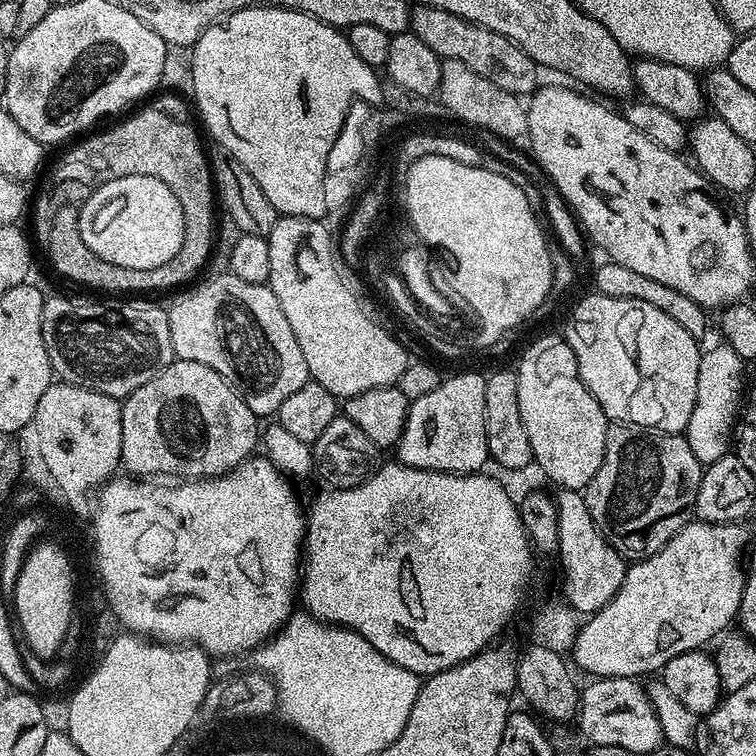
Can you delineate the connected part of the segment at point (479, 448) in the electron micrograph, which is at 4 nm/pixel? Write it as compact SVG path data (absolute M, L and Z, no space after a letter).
M460 372L457 376L445 375L438 387L430 390L430 394L424 395L423 398L411 401L408 406L408 417L406 418L406 426L402 430L400 440L394 449L395 459L399 463L410 466L411 468L421 468L422 470L430 470L431 472L456 472L460 476L476 474L481 471L480 468L485 463L489 463L488 447L486 446L486 376L480 372Z

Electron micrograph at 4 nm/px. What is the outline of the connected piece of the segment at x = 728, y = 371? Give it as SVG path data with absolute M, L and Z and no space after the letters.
M717 344L717 348L712 348L709 352L707 349L701 355L696 401L686 429L690 450L694 450L694 458L698 458L702 466L729 455L730 445L734 440L734 429L738 423L738 413L742 408L742 397L746 392L745 361L741 360L738 354L734 354L734 350L730 350L727 344Z

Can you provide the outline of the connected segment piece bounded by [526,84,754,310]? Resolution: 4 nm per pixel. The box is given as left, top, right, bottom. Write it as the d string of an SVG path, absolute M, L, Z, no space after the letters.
M552 84L549 88L537 87L526 104L528 113L528 134L527 143L532 143L531 155L537 165L549 176L551 187L557 188L560 196L572 209L581 229L586 233L587 239L592 240L605 252L607 259L614 264L626 266L629 270L634 270L637 274L643 274L646 278L654 278L654 282L662 282L662 286L670 286L670 290L678 290L678 294L686 294L686 298L692 298L694 302L700 304L705 310L723 310L730 304L743 301L748 292L748 287L752 284L752 261L754 255L748 246L747 230L744 228L744 221L739 215L728 217L722 209L716 205L716 200L704 189L706 180L703 175L683 155L666 150L658 146L646 134L634 130L630 122L619 111L611 112L604 104L599 104L591 95L583 91L572 88L559 88Z

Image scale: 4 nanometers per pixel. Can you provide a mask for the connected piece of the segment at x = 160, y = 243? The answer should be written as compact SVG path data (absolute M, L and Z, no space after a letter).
M127 176L114 178L110 182L93 187L84 205L79 205L80 233L82 242L98 254L106 262L114 262L114 266L126 266L130 270L150 270L154 266L162 266L162 262L170 262L184 241L184 208L174 198L174 190L166 186L158 178L149 176Z

